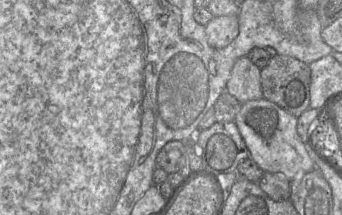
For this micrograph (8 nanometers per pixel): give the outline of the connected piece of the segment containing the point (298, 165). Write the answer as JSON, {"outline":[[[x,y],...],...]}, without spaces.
{"outline":[[[265,98],[241,104],[234,120],[249,150],[250,157],[263,172],[282,173],[290,181],[316,168],[297,133],[297,117]]]}

